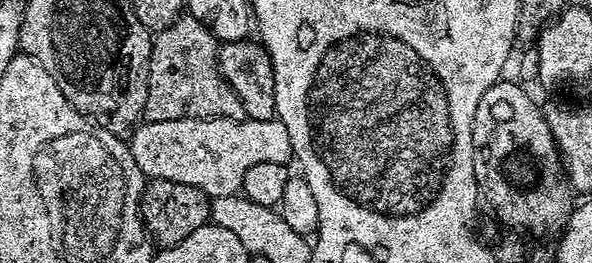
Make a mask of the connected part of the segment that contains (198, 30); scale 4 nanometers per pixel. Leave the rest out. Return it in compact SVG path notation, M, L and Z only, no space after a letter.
M179 16L168 28L153 35L148 100L142 109L147 122L180 120L181 118L246 117L246 109L236 92L224 80L218 67L220 45L213 32L203 22L189 16Z

